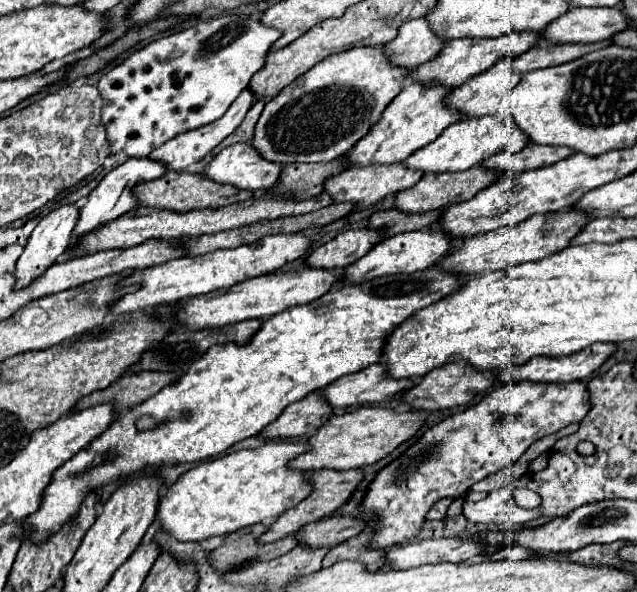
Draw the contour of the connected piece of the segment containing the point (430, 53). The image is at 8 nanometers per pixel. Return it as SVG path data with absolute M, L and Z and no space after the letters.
M419 17L399 27L399 35L385 45L385 53L391 63L413 69L437 57L445 43L445 39L431 31L427 19Z

